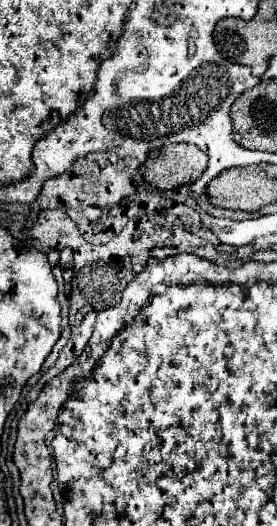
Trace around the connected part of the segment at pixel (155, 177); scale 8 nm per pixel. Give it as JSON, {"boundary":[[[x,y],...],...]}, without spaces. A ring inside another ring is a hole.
{"boundary":[[[176,143],[152,151],[140,167],[140,173],[146,183],[156,189],[174,191],[182,185],[190,185],[206,171],[208,155],[202,153],[196,145]]]}

